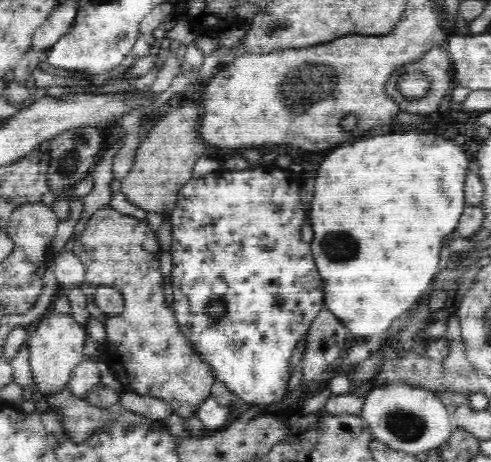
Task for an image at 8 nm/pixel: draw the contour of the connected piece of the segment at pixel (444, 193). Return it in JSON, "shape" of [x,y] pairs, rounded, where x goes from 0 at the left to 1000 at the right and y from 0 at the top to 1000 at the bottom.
{"shape":[[[831,281],[811,290],[770,290],[762,299],[733,299],[717,312],[697,312],[692,320],[676,325],[648,364],[644,377],[644,424],[635,437],[635,489],[640,489],[640,515],[633,526],[633,545],[642,558],[642,571],[656,602],[660,623],[660,652],[664,662],[678,675],[721,725],[762,727],[796,714],[809,688],[815,688],[835,667],[851,658],[864,632],[878,619],[880,604],[896,582],[896,541],[908,515],[929,498],[933,476],[949,450],[945,433],[945,394],[957,372],[957,342],[945,316],[912,316],[912,299],[892,294],[884,286],[855,286],[855,281]]]}

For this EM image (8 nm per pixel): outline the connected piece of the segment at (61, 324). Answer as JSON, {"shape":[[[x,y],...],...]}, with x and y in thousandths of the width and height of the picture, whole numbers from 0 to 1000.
{"shape":[[[112,675],[92,680],[77,699],[73,714],[59,721],[53,751],[59,771],[59,797],[65,827],[90,855],[120,851],[136,840],[151,801],[171,779],[177,779],[167,755],[171,753],[173,716],[155,699],[145,682],[124,682]]]}

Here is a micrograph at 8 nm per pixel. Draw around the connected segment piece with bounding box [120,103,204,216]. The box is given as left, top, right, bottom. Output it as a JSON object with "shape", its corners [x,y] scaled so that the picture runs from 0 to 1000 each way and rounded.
{"shape":[[[399,223],[373,229],[354,225],[338,249],[322,258],[316,271],[291,292],[289,307],[277,320],[273,359],[265,377],[246,390],[244,418],[265,439],[293,459],[340,465],[358,442],[363,407],[387,390],[391,359],[411,338],[415,312],[401,288],[407,238]]]}

